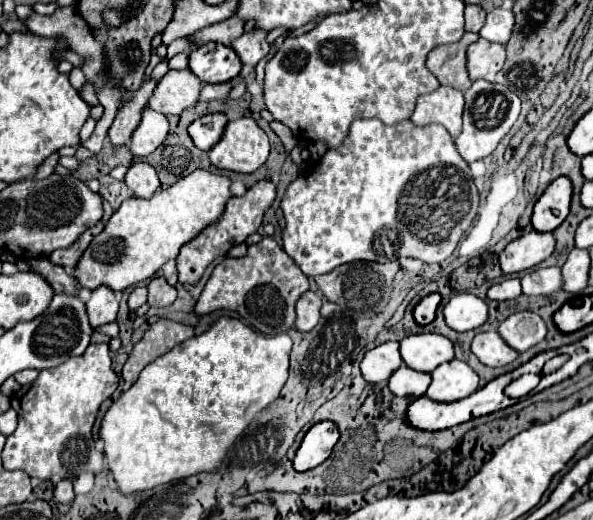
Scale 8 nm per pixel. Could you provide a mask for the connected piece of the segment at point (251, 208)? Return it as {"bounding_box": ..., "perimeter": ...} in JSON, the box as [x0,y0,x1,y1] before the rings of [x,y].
{"bounding_box":[177,179,277,285],"perimeter":[[[261,179],[257,181],[253,187],[247,189],[247,193],[243,197],[231,197],[227,203],[227,209],[221,217],[221,221],[217,221],[215,225],[207,227],[199,237],[195,237],[195,241],[191,241],[191,245],[185,245],[177,257],[177,271],[179,271],[179,283],[183,285],[195,285],[203,271],[207,269],[207,265],[221,257],[223,253],[227,253],[233,245],[243,243],[251,233],[255,233],[261,227],[263,215],[265,211],[273,205],[277,197],[277,185],[271,179]]]}

